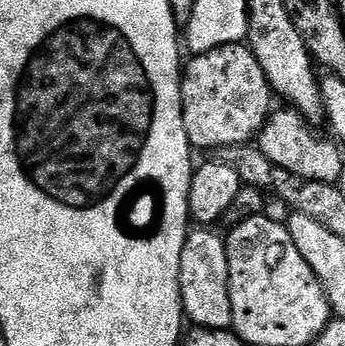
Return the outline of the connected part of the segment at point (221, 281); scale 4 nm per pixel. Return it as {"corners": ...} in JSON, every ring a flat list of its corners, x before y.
{"corners":[[194,229,184,241,184,253,180,253,180,293,182,310,194,327,204,329,227,329,232,324,232,301,228,289,228,253,225,238,214,229]]}

